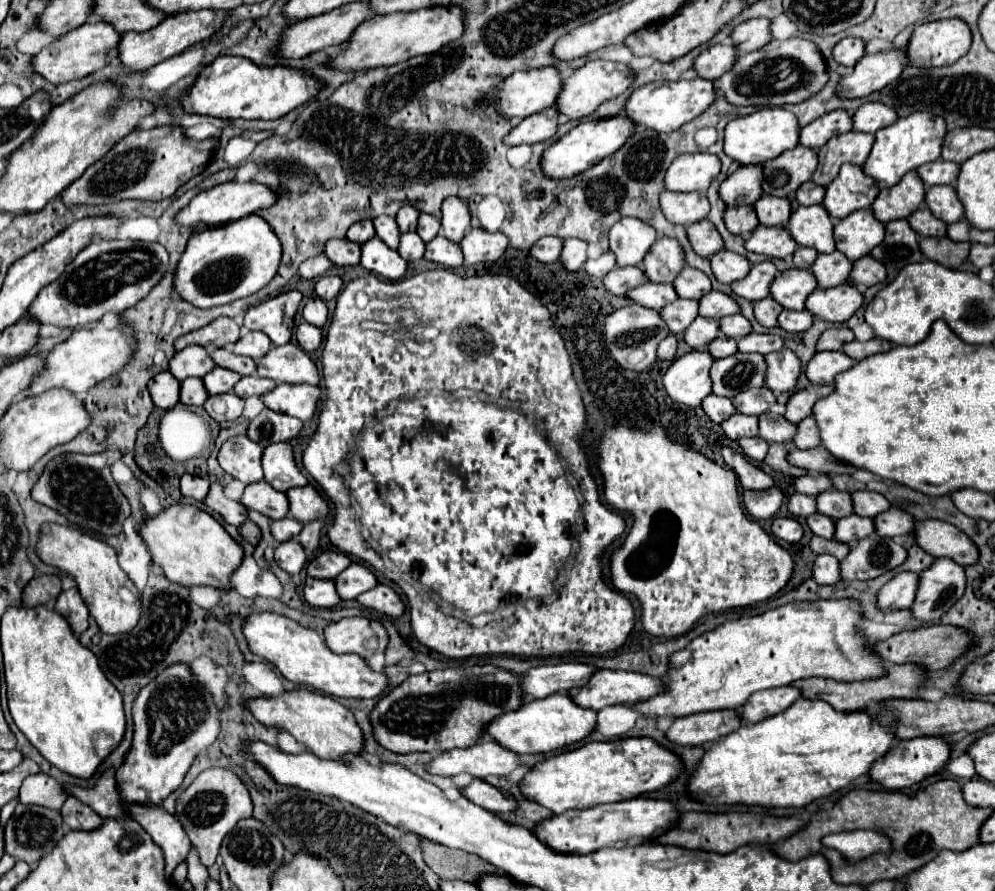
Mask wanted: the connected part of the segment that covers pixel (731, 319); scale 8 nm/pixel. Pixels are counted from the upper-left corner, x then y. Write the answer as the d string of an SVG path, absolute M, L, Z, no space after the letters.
M742 314L724 316L724 318L718 320L718 324L720 324L720 332L722 332L724 336L728 336L728 338L736 338L736 340L752 332L750 322L748 322Z

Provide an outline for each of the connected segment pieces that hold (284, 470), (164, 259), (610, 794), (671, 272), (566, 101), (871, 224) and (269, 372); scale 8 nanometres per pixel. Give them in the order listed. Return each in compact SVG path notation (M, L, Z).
M286 442L270 444L268 448L264 448L262 470L264 470L264 480L278 492L286 492L288 488L308 484L306 476L294 464L292 446Z
M108 240L100 244L92 244L84 248L60 274L58 280L52 284L44 286L38 294L38 298L32 302L28 308L28 314L38 322L38 324L52 324L60 328L76 328L88 322L98 322L104 314L122 314L124 310L132 308L140 298L144 298L156 282L162 278L162 274L168 268L168 252L164 246L158 242L132 242L132 240Z
M620 738L614 742L590 742L538 762L520 780L520 792L524 798L548 808L552 814L562 814L570 808L622 802L644 792L660 790L676 780L680 772L680 758L658 746L652 738Z
M666 236L656 238L656 242L646 252L642 266L644 274L648 276L648 282L656 284L670 284L682 268L684 268L684 252L678 240Z
M590 60L584 66L580 66L578 70L572 72L572 76L568 76L562 82L562 90L556 96L556 110L560 114L564 114L570 120L578 120L578 118L586 118L590 116L602 102L620 96L622 92L626 92L632 84L632 74L628 70L626 64L616 64L616 62L604 62L604 60Z
M856 210L834 226L834 240L836 250L854 262L884 240L884 224L874 218L872 210Z
M296 344L274 346L256 362L256 374L274 382L288 384L318 384L320 376L314 362Z

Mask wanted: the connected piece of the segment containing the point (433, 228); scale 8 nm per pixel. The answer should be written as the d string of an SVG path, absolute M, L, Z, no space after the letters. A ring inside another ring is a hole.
M420 214L416 234L418 234L424 242L430 242L432 238L436 238L436 236L440 234L440 220L436 220L436 218L430 216L430 214Z

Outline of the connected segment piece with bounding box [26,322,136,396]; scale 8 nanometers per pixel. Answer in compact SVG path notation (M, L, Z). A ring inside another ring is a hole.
M98 322L92 330L74 330L72 336L60 344L56 344L48 356L46 366L36 374L32 384L28 386L28 396L40 396L52 388L64 388L76 396L88 392L94 384L106 380L108 376L118 374L124 364L130 360L136 350L136 338L128 326L106 328Z

